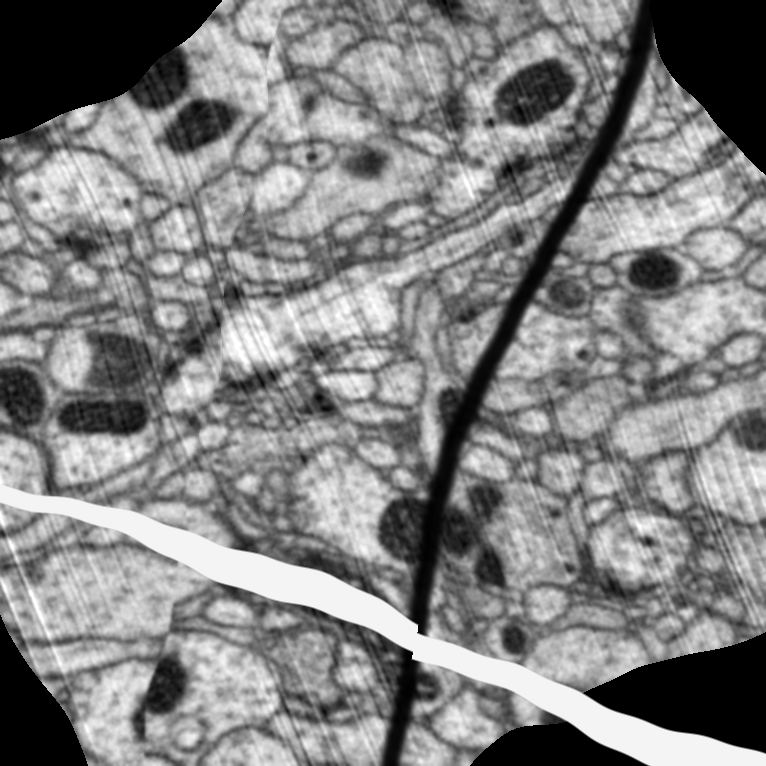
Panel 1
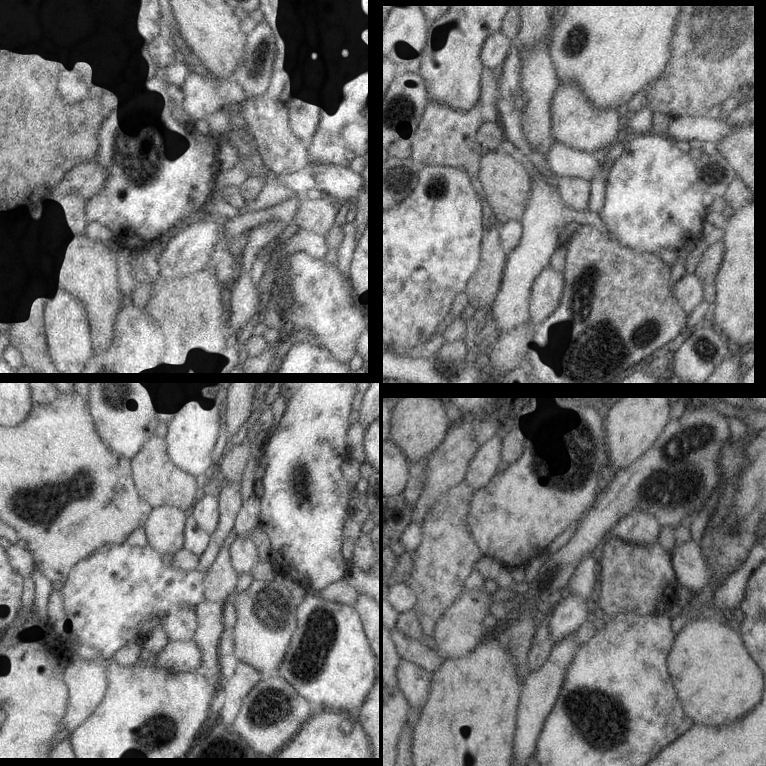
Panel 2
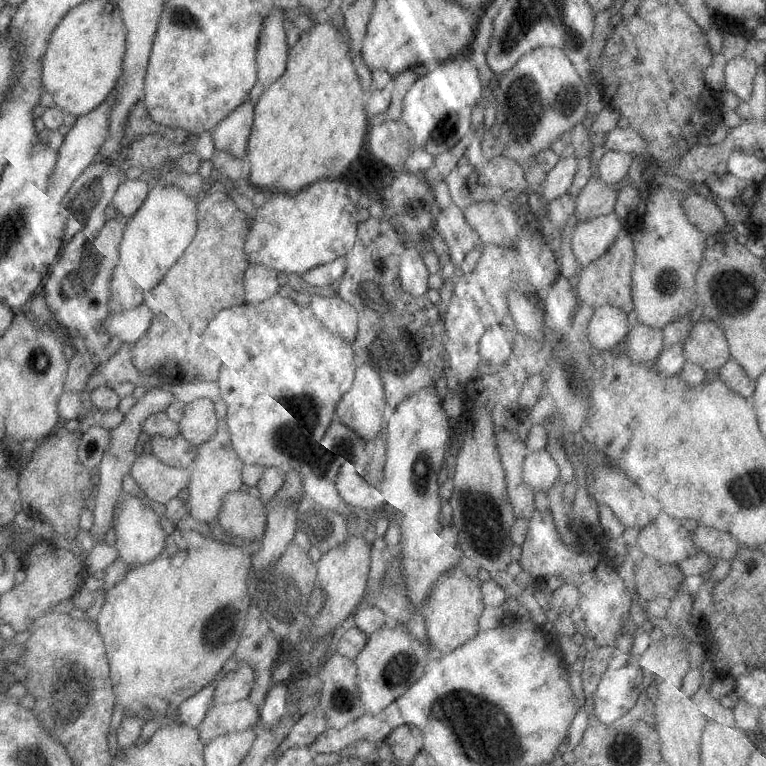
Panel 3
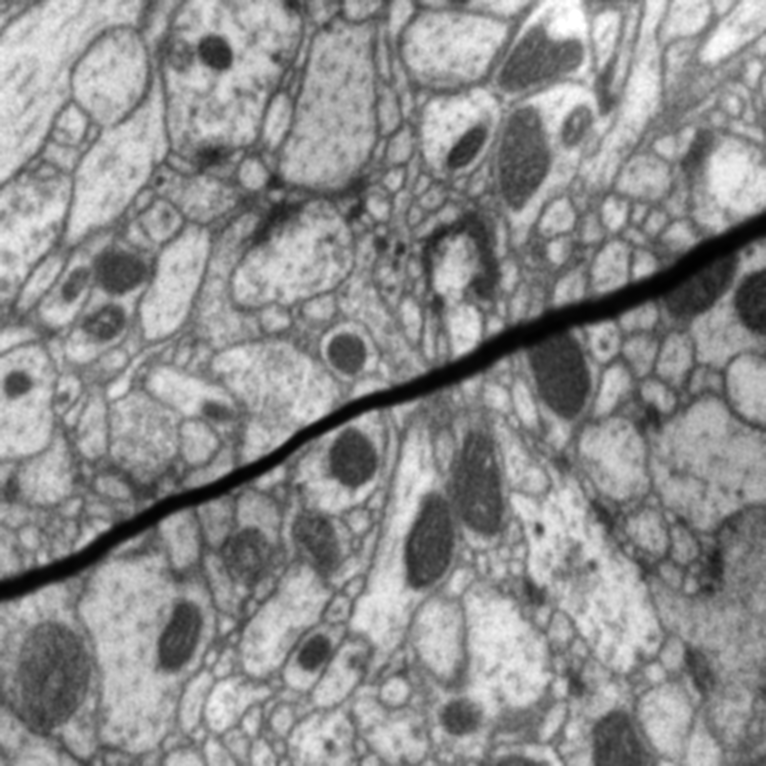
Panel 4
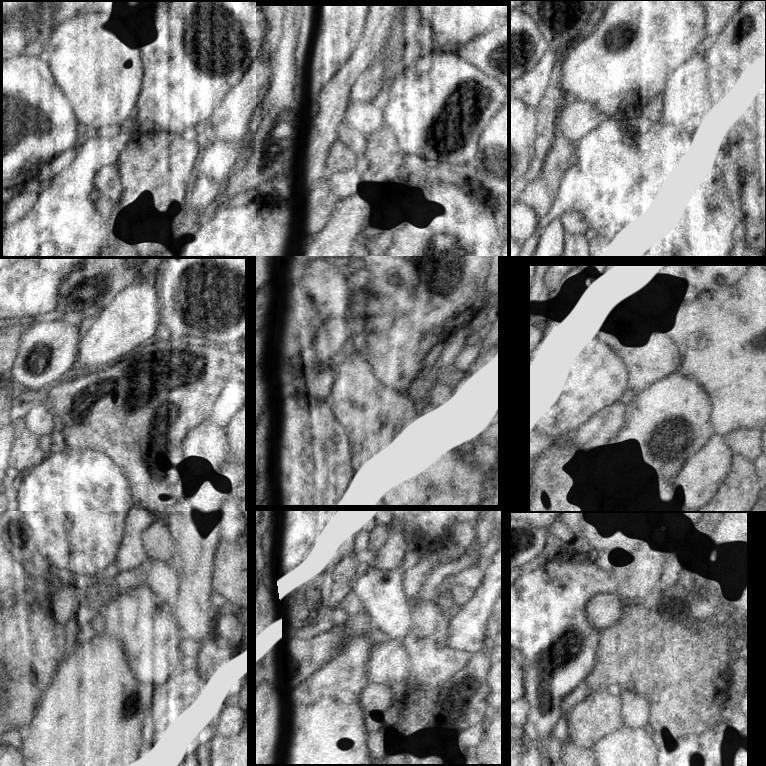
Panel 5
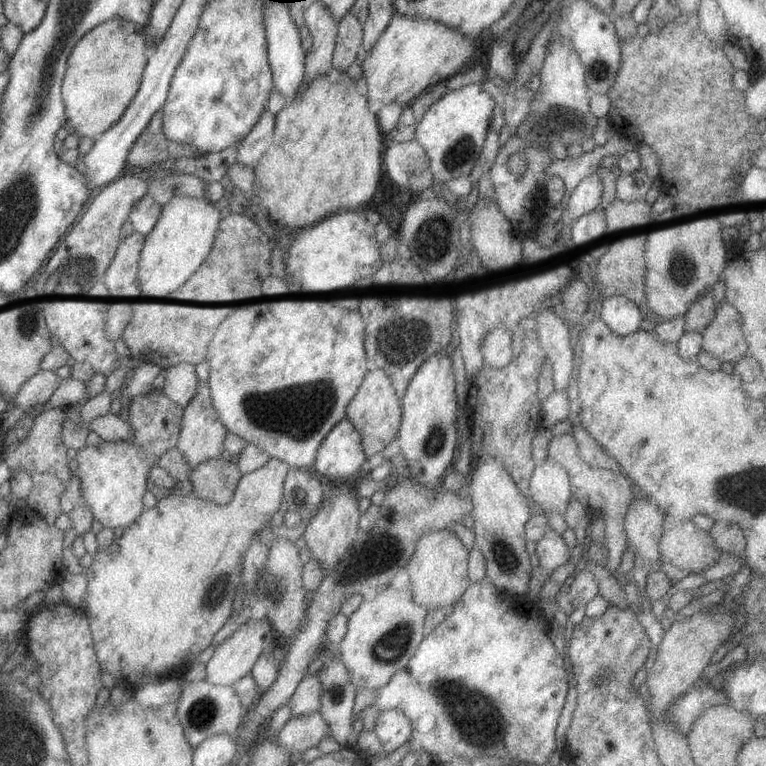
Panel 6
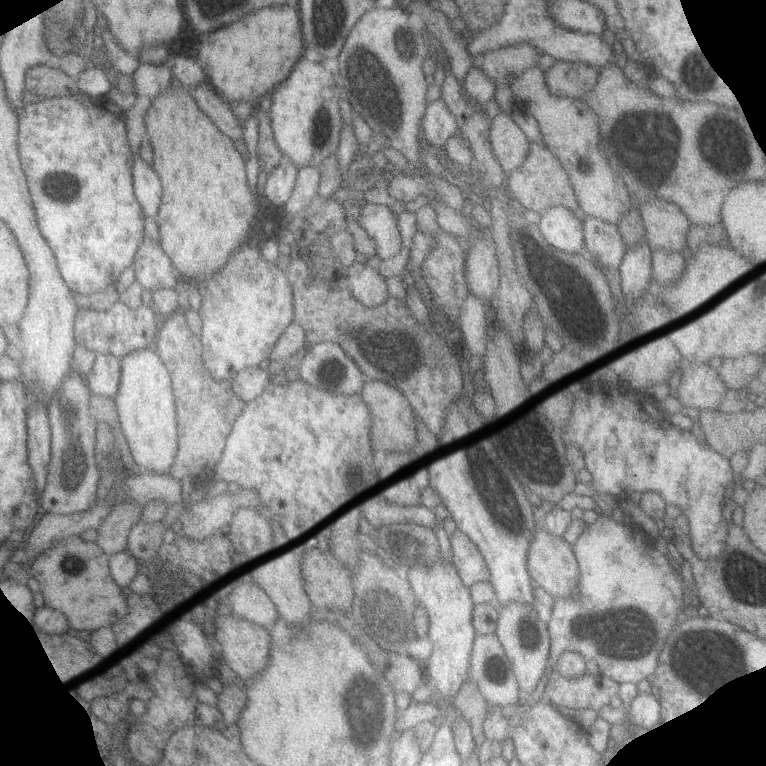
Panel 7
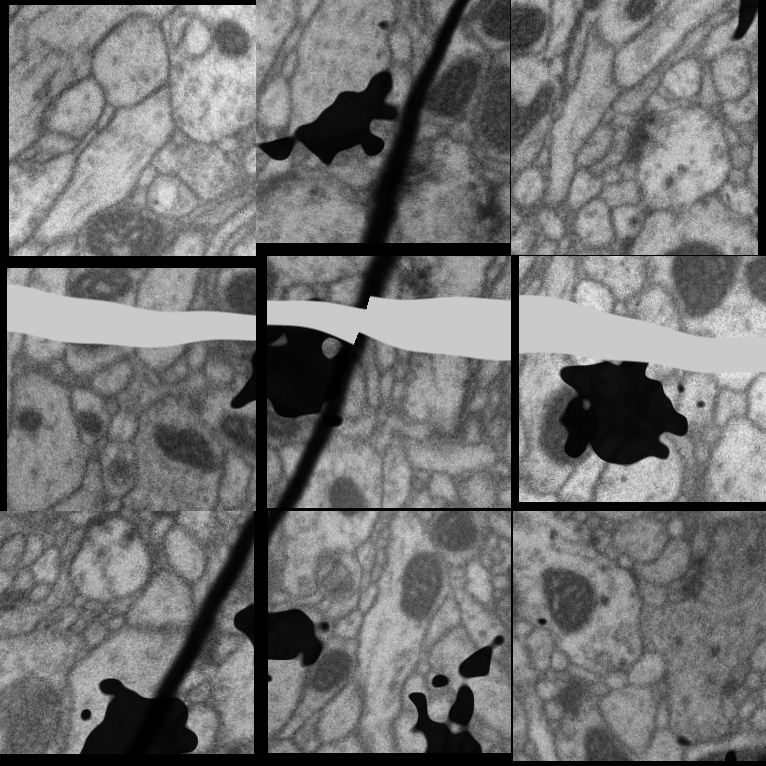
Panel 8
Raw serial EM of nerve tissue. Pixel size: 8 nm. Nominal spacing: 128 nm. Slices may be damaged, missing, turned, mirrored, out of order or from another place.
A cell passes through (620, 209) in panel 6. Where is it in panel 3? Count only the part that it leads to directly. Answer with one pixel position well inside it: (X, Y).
(598, 199)

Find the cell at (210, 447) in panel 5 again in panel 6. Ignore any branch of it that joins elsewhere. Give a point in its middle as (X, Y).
(182, 383)

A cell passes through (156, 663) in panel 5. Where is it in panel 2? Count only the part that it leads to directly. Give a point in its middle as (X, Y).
(576, 123)

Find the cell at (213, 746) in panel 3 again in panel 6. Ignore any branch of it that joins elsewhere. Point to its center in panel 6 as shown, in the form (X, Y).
(219, 753)

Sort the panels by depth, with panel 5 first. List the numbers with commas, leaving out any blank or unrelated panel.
5, 2, 1, 8, 4, 7, 3, 6

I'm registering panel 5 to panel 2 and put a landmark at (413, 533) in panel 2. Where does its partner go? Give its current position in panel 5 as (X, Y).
(314, 237)

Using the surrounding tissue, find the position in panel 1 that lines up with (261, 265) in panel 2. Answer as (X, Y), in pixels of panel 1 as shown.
(476, 221)

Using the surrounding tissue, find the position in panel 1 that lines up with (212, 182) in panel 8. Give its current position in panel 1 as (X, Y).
(312, 638)

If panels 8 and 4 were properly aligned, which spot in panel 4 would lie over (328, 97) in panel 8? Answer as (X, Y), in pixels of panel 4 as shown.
(319, 132)

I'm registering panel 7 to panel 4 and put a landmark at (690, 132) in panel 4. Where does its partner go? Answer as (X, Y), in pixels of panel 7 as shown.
(497, 9)

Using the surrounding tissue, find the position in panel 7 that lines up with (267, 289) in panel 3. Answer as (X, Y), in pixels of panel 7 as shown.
(255, 377)

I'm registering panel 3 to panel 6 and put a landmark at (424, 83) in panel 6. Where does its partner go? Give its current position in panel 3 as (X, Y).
(409, 61)

